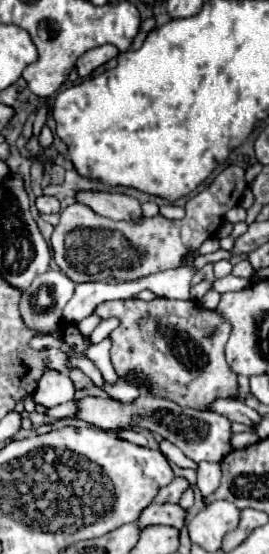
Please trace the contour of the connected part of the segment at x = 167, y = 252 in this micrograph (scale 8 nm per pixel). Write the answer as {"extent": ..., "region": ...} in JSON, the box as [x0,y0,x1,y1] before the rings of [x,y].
{"extent":[52,166,246,282],"region":[[[228,166],[208,188],[184,204],[186,216],[182,220],[168,220],[158,214],[154,218],[140,218],[140,222],[114,222],[82,204],[72,204],[62,210],[60,224],[52,234],[54,260],[74,282],[132,282],[162,270],[188,266],[196,258],[200,244],[216,234],[224,214],[240,204],[246,186],[244,168]]]}

